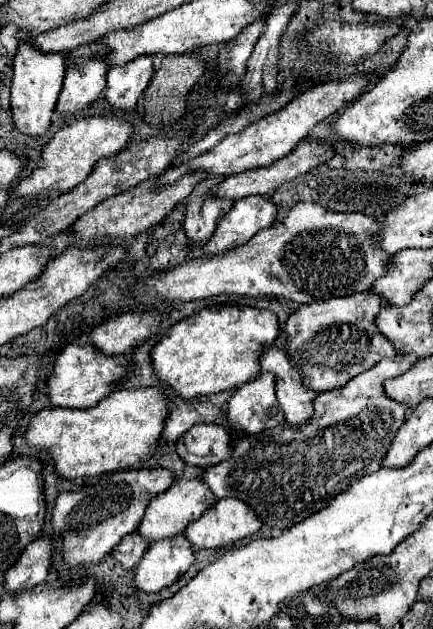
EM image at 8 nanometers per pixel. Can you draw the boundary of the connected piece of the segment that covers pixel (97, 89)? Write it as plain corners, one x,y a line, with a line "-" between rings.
88,44
80,46
74,52
78,54
80,68
66,68
64,86
58,98
58,110
60,114
74,114
86,110
92,100
98,100
106,88
106,72
108,64
104,60
90,60
92,52
104,52
100,44

